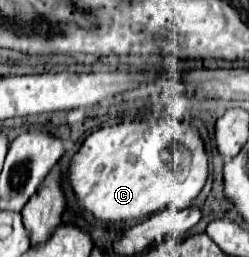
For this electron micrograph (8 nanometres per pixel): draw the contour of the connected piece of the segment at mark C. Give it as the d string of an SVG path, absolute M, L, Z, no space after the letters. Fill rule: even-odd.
M153 120L123 122L119 126L99 128L97 132L85 138L77 154L71 158L67 180L77 198L77 206L93 214L95 220L105 224L139 220L165 208L177 208L177 210L189 208L207 180L207 154L203 148L203 140L189 124L175 124L165 120L163 122L153 122ZM179 148L189 152L187 164L185 164L185 158L181 158Z

